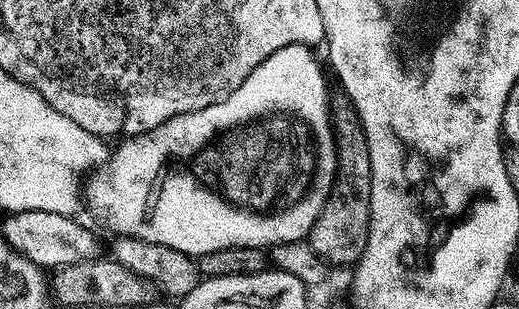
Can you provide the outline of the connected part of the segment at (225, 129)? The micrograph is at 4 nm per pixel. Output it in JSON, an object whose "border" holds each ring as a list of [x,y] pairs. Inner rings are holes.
{"border":[[[288,45],[279,51],[275,51],[275,55],[271,55],[267,59],[263,59],[263,63],[259,63],[259,67],[255,67],[255,71],[251,71],[251,75],[247,75],[247,79],[243,79],[243,83],[239,83],[239,87],[235,87],[235,91],[231,91],[231,95],[227,95],[225,101],[219,103],[211,103],[211,107],[203,107],[203,111],[195,111],[187,115],[175,115],[175,119],[167,119],[167,123],[159,123],[159,127],[155,127],[146,133],[140,133],[134,137],[126,137],[120,142],[122,144],[118,149],[114,148],[109,154],[108,161],[100,166],[99,171],[94,172],[89,183],[89,205],[97,213],[105,213],[105,221],[114,230],[114,234],[122,237],[134,237],[135,239],[143,239],[147,243],[163,243],[175,247],[175,251],[183,251],[192,258],[197,258],[207,251],[219,251],[222,247],[247,247],[255,245],[258,247],[268,247],[270,245],[278,245],[279,243],[291,243],[292,241],[306,240],[311,231],[311,227],[315,223],[315,219],[319,219],[319,215],[325,206],[325,200],[329,198],[329,190],[333,187],[333,180],[337,176],[337,151],[335,148],[334,138],[331,136],[331,125],[329,129],[329,89],[325,86],[325,77],[321,74],[321,65],[313,58],[314,50],[308,45]]]}

